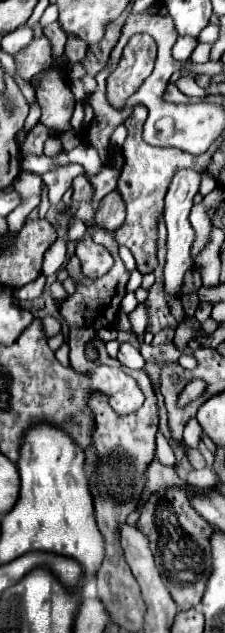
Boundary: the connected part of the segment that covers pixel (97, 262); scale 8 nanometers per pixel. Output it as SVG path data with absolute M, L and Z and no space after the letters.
M86 236L84 240L78 242L76 256L80 260L82 274L88 278L98 278L98 276L106 274L108 268L114 264L110 252L100 244L94 244L90 236Z

